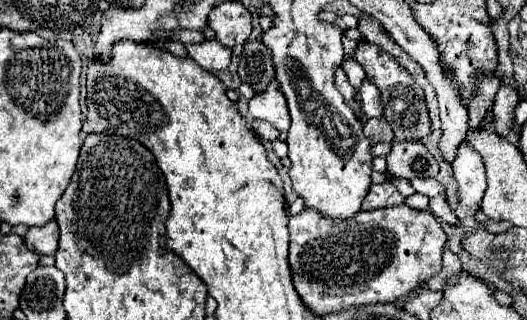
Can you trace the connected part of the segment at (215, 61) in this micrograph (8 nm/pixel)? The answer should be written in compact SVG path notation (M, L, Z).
M206 39L204 43L188 45L188 53L200 67L204 67L212 73L226 69L230 65L230 57L232 57L232 51L222 47L216 39L214 41Z

